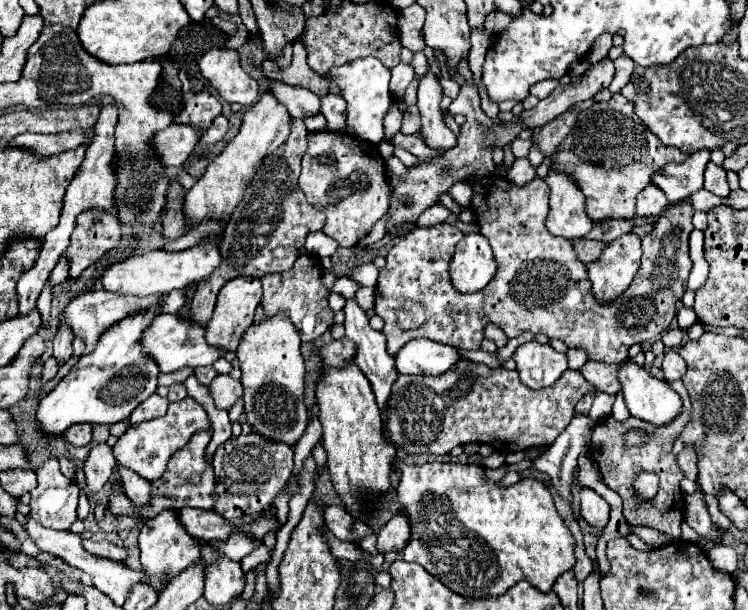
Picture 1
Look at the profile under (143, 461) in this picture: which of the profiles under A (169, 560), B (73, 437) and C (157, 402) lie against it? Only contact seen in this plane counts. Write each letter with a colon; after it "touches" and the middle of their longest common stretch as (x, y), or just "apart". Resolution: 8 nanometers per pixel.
A: apart
B: apart
C: touches (151, 419)

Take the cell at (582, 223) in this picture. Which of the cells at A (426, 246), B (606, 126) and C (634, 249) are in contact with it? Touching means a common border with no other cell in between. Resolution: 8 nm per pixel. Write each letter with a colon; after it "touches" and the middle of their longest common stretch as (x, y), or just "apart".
A: touches (548, 214)
B: touches (579, 189)
C: apart

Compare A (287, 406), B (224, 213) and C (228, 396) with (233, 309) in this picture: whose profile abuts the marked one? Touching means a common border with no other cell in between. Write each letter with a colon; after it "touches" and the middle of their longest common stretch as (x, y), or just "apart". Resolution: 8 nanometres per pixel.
A: touches (242, 337)
B: apart
C: apart

